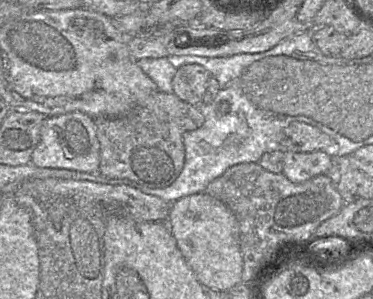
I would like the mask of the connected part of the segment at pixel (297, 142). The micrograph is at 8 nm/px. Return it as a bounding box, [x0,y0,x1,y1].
[281,122,337,157]

